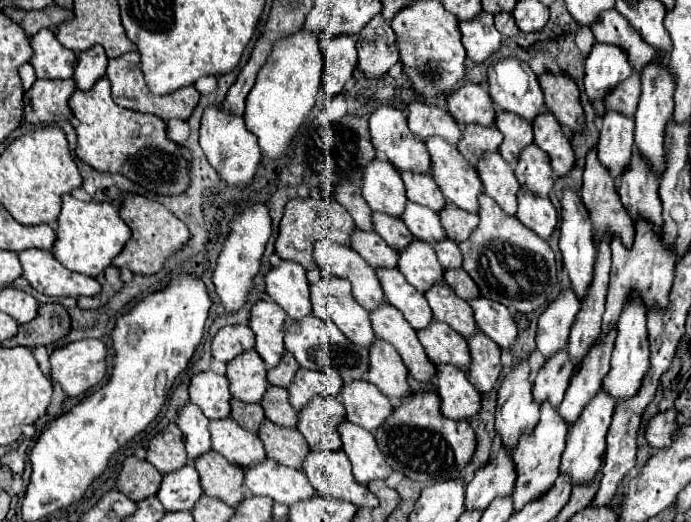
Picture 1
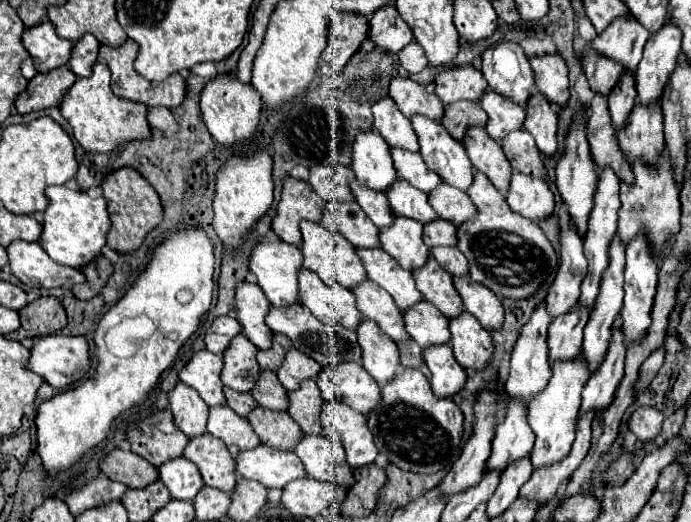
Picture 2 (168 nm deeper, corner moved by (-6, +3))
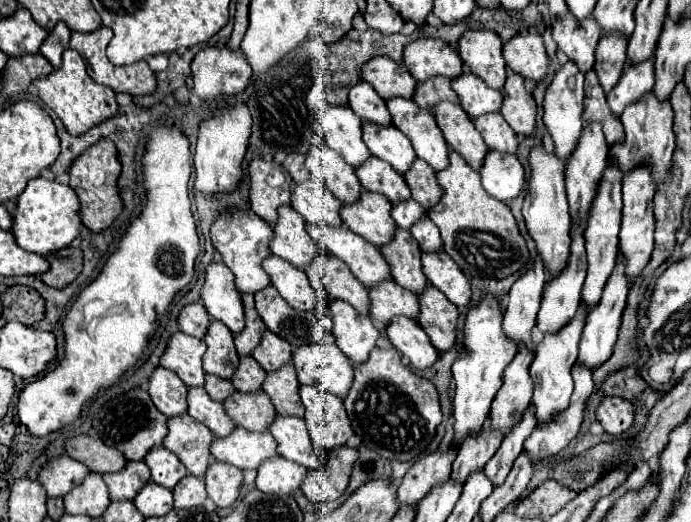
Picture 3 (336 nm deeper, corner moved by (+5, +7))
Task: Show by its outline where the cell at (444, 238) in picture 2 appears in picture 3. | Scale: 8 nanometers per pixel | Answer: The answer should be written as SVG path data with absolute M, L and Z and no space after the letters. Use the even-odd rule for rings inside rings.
M413 198L401 200L401 204L393 204L393 220L399 228L409 230L417 220L421 220L425 216L427 216L425 210Z

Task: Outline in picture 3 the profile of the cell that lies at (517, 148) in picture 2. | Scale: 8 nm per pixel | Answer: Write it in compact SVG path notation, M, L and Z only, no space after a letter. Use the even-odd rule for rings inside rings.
M499 112L477 116L477 120L473 120L473 124L479 130L479 134L483 136L487 148L515 154L517 144L519 144L517 134L509 128L509 124L505 124L505 120Z

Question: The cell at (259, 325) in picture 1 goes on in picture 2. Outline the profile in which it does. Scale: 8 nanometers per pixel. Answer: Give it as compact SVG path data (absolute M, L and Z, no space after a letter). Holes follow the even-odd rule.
M240 282L236 286L236 318L248 340L260 350L272 348L272 330L266 324L270 308L272 304L268 304L268 298L258 284Z

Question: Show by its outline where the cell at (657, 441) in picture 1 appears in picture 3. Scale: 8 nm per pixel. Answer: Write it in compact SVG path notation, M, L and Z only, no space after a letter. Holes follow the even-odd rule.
M607 396L597 408L597 420L607 434L623 434L633 424L633 406L623 398Z

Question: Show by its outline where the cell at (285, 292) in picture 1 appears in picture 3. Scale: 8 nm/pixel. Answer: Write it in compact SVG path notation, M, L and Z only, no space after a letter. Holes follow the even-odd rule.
M231 208L231 210L219 214L213 220L213 224L211 224L211 242L213 242L215 250L223 256L225 266L233 272L235 288L241 294L255 294L255 292L263 290L265 286L269 286L269 276L261 268L261 262L269 256L271 238L273 238L271 226L265 220L261 220L257 214L247 212L247 210Z

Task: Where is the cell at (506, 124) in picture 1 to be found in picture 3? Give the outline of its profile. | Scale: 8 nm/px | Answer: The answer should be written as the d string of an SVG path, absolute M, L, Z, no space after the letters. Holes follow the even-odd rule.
M463 72L461 76L457 76L457 80L451 80L451 88L457 92L461 108L471 118L501 110L501 92L489 88L481 78L473 76L471 72Z

